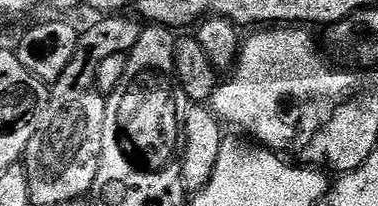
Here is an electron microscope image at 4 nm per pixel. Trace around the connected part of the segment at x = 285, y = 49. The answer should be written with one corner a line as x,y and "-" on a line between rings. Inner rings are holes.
266,26
251,32
254,33
243,39
238,60
229,75
219,83
208,107
223,125
231,124
232,127
239,128
234,130
243,137
257,142
263,148
269,148
272,152
282,154
298,132
298,116
290,112
290,104
315,104
320,111
329,113
335,106
346,103
359,91
358,80
350,72
334,72
333,66
322,57
309,27

